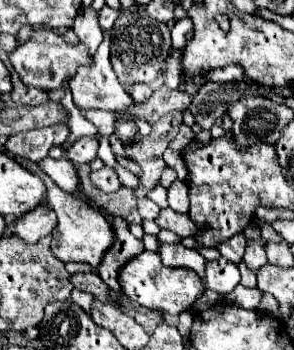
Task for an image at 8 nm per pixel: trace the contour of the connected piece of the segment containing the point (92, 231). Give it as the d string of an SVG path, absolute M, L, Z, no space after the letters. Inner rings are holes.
M16 159L22 167L26 165L26 169L34 175L38 175L44 185L46 185L46 195L44 195L44 205L48 209L52 209L58 217L58 225L54 229L54 239L52 239L52 253L56 259L60 259L62 263L70 263L70 261L78 261L78 263L90 263L90 265L98 265L104 251L112 245L114 241L114 233L110 229L110 223L106 221L106 217L102 213L98 213L94 207L88 207L88 205L82 205L80 201L76 201L74 195L62 191L58 185L52 183L52 179L32 161L26 161L26 159Z

